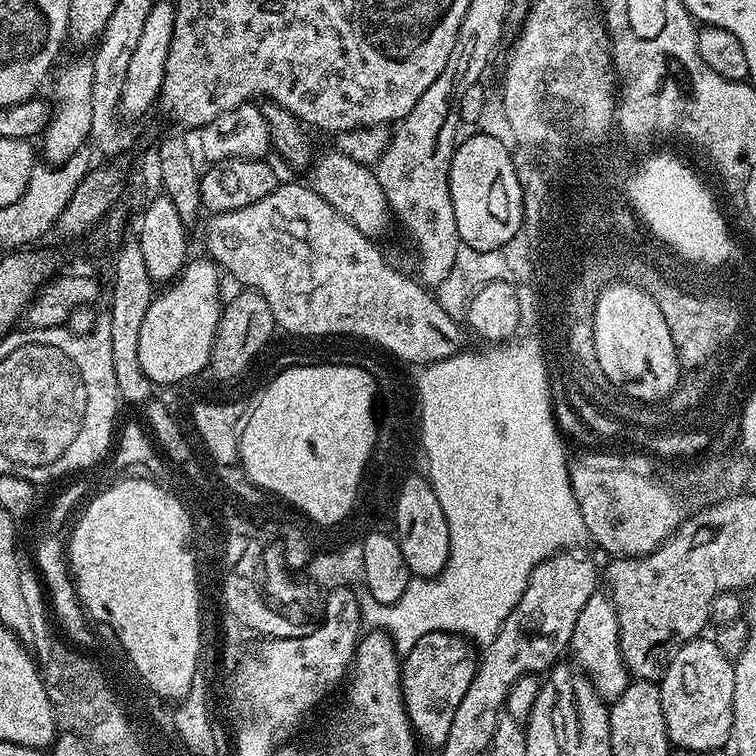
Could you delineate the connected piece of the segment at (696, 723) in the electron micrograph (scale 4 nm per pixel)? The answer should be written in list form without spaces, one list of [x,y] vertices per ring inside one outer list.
[[[697,638],[682,645],[658,681],[669,741],[690,754],[716,752],[724,743],[727,745],[734,722],[733,661],[722,654],[715,639],[704,639]]]

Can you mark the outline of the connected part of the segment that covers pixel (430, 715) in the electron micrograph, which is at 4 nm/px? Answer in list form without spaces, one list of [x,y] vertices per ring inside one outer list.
[[[455,632],[426,634],[426,638],[418,638],[403,657],[400,666],[401,693],[411,727],[423,743],[425,740],[430,747],[443,749],[450,734],[450,722],[454,722],[454,710],[458,710],[458,702],[462,702],[466,690],[470,690],[477,663],[477,649],[463,635]]]

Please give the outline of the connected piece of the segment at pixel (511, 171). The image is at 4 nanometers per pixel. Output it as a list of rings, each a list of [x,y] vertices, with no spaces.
[[[481,131],[476,136],[468,136],[459,141],[456,153],[450,162],[450,198],[454,202],[454,222],[458,226],[460,243],[474,250],[498,251],[504,248],[523,222],[523,190],[516,173],[517,161],[512,161],[510,148],[498,142],[497,138],[488,137]]]

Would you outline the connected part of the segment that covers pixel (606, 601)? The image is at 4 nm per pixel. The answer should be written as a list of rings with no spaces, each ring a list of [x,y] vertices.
[[[597,590],[582,606],[582,614],[578,614],[578,623],[574,625],[571,651],[576,651],[575,663],[579,665],[585,676],[591,680],[598,693],[605,702],[611,702],[628,689],[630,677],[628,667],[622,658],[620,649],[620,631],[618,630],[618,614],[613,606],[609,593]]]

